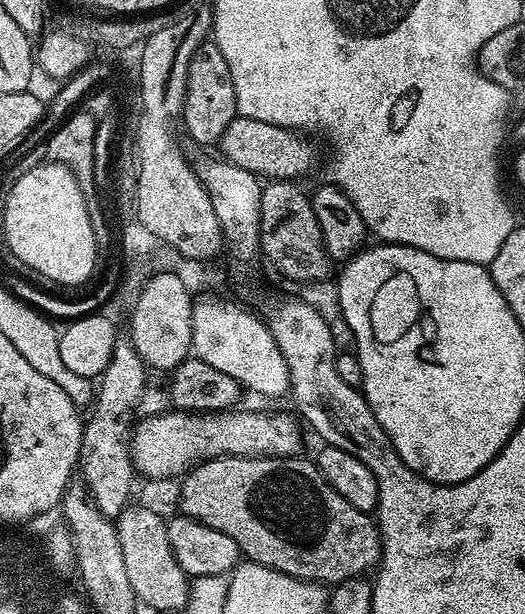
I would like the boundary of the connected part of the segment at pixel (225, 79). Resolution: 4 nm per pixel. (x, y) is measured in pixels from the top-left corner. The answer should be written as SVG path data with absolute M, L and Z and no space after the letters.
M204 43L198 47L196 54L192 54L192 62L188 66L188 86L184 94L181 123L186 123L187 134L196 143L214 146L237 115L236 86L232 84L232 70L228 70L228 62L224 62L224 54L220 54L215 44Z

